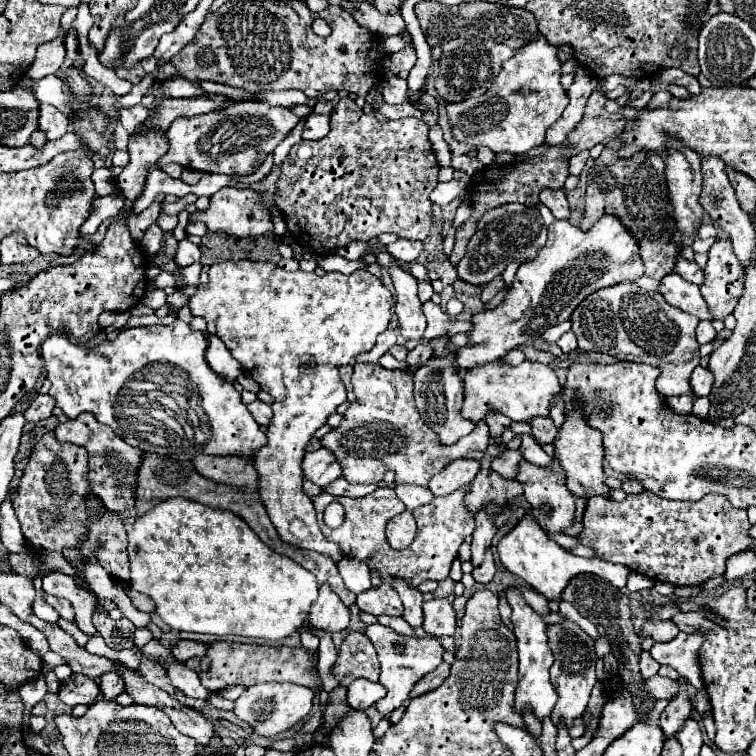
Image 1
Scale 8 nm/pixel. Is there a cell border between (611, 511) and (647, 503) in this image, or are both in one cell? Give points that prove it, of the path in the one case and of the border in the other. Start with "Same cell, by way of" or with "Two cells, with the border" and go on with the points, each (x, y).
Same cell, by way of (640, 498)

